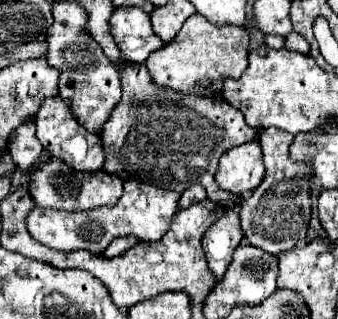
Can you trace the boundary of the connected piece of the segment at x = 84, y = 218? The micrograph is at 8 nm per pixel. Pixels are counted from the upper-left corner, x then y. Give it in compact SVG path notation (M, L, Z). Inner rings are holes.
M125 180L125 192L115 206L99 206L93 210L67 212L67 210L47 210L35 206L27 218L27 228L31 236L53 250L87 250L91 254L101 254L113 238L135 236L139 242L155 242L169 230L175 212L179 210L179 194L173 190L163 190L153 184Z

